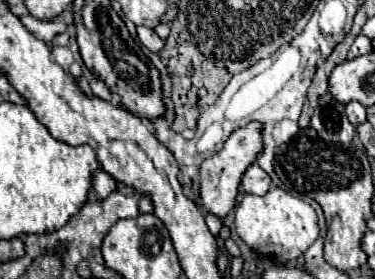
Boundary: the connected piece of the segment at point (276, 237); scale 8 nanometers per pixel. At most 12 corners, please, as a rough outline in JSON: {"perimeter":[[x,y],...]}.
{"perimeter":[[279,187],[243,195],[237,235],[275,263],[319,237],[315,209]]}

